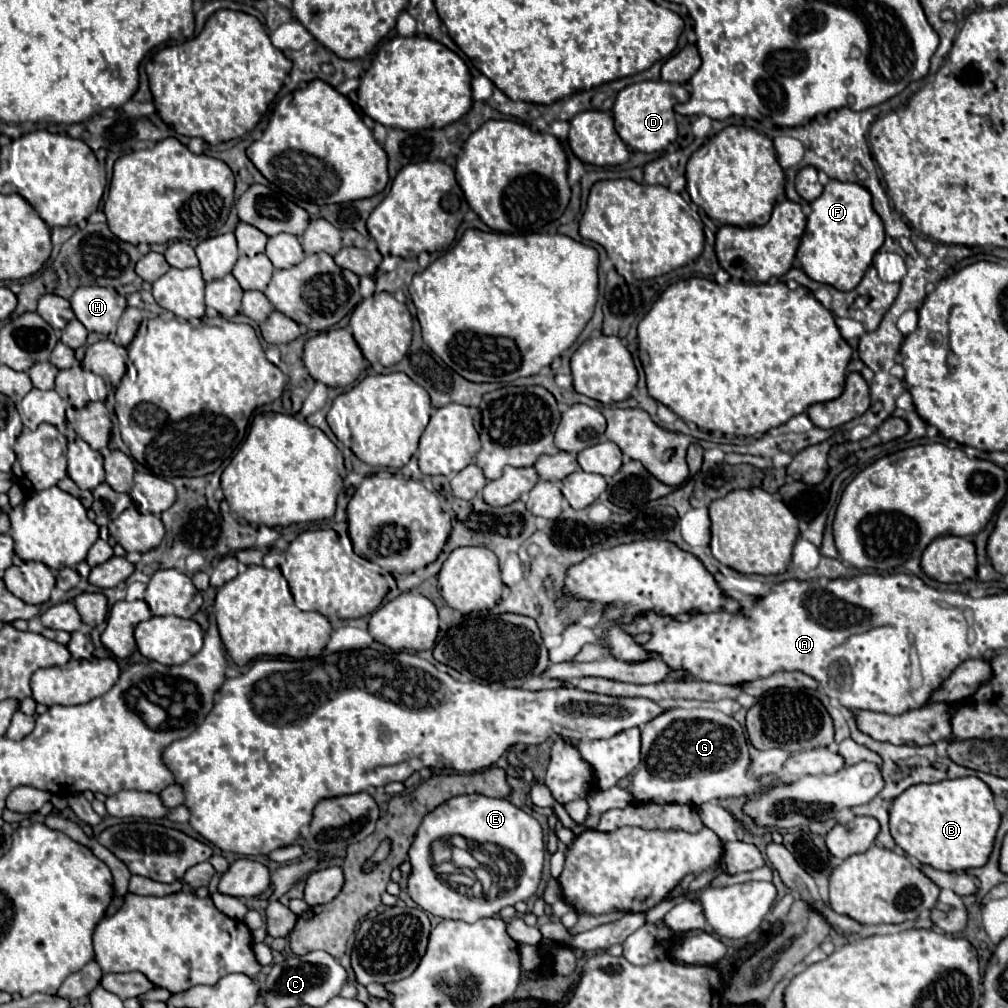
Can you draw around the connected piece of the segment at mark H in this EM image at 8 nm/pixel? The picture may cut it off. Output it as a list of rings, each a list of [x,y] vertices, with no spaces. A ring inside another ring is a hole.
[[[78,287],[70,305],[76,319],[88,331],[110,335],[126,309],[126,297],[110,287]]]

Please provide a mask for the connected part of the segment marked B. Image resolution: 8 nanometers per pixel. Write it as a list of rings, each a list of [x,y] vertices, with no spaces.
[[[960,777],[928,785],[912,785],[906,789],[890,809],[890,833],[900,849],[910,857],[916,857],[922,865],[932,865],[940,871],[966,871],[982,867],[994,849],[996,831],[1000,827],[1000,811],[996,809],[990,787],[978,777]]]

